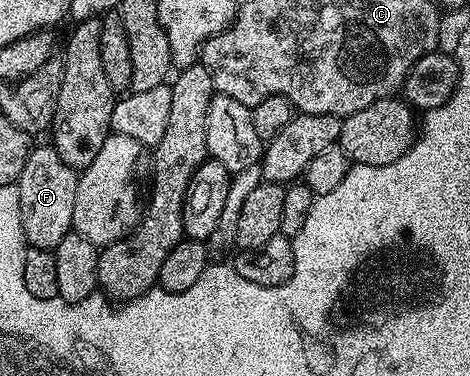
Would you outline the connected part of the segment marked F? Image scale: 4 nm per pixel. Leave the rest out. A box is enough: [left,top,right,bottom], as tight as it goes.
[18,144,77,251]

